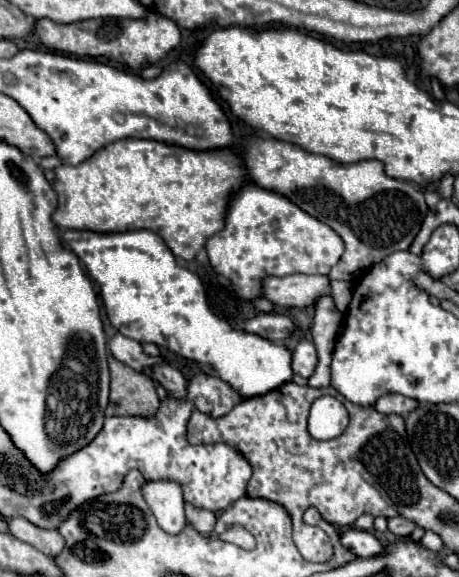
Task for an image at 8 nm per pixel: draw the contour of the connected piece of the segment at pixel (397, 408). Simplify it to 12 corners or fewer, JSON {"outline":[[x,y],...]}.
{"outline":[[385,394],[375,402],[383,414],[409,414],[419,404],[401,394]]}

